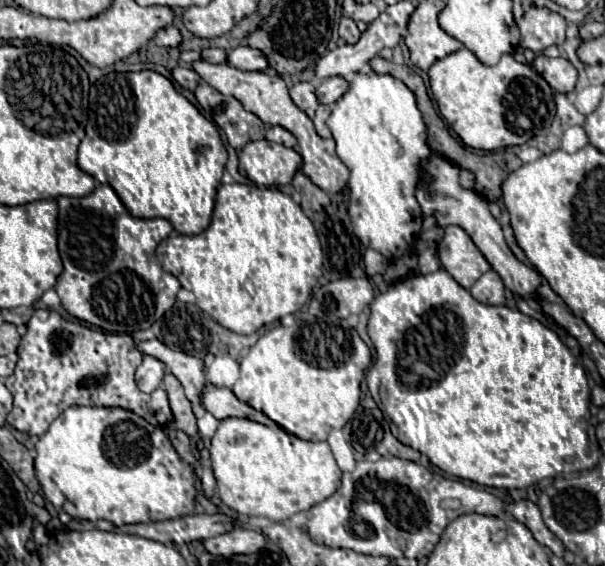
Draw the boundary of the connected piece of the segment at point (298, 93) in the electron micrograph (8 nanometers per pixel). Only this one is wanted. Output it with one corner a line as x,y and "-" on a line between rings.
299,82
299,84
295,84
295,86
289,90
289,94
291,94
293,102
295,102
309,118
315,116
315,110
317,110
317,106
319,106
319,100
317,100
317,96
315,96
313,84
309,84
309,82

